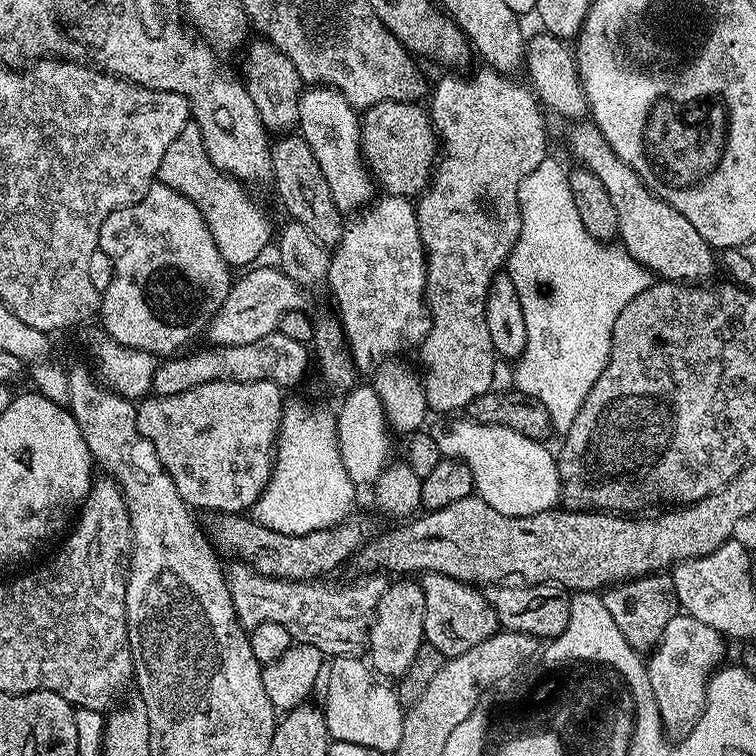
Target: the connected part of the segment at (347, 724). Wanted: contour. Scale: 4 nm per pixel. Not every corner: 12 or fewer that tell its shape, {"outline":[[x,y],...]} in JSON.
{"outline":[[357,655],[329,659],[329,737],[391,754],[404,706]]}

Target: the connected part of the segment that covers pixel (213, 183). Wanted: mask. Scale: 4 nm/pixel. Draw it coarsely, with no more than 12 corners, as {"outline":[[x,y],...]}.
{"outline":[[182,126],[156,179],[200,211],[233,269],[273,243],[263,206]]}

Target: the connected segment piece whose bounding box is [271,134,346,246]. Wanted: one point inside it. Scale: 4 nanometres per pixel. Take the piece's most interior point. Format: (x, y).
(300, 185)

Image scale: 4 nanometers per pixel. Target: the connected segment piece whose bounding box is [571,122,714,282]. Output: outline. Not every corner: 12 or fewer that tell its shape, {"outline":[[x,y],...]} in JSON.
{"outline":[[591,122],[572,152],[653,277],[704,282],[713,249],[610,150]]}

